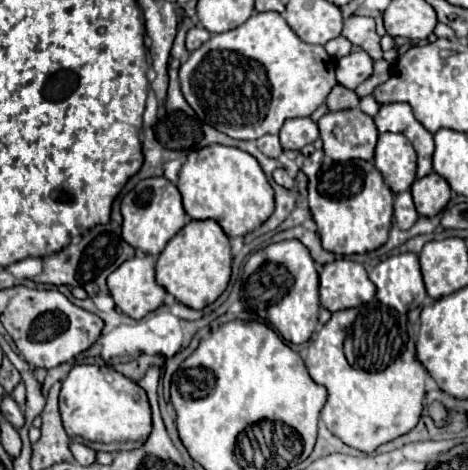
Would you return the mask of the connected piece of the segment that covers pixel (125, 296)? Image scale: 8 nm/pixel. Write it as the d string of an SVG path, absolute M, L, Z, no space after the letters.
M134 256L108 276L108 290L116 306L134 320L162 306L166 290L154 280L154 256Z

